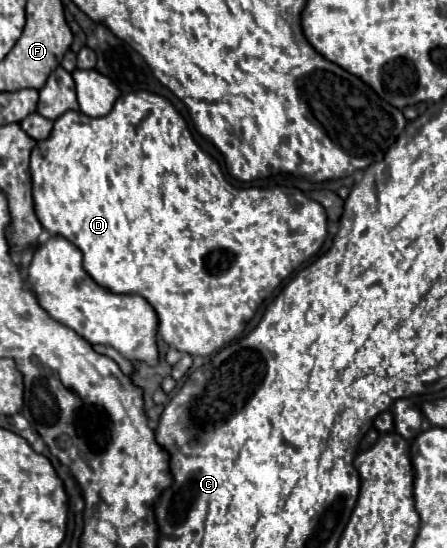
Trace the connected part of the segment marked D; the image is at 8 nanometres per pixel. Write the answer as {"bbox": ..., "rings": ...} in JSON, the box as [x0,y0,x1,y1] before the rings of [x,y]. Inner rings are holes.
{"bbox":[31,91,327,355],"rings":[[[133,91],[127,95],[121,95],[111,113],[91,119],[83,115],[81,111],[67,111],[59,119],[55,119],[53,131],[47,139],[37,141],[35,149],[31,151],[31,179],[33,179],[33,201],[35,201],[35,213],[45,225],[45,229],[55,237],[61,235],[67,241],[71,241],[75,247],[83,253],[85,271],[105,289],[113,293],[137,293],[145,297],[153,309],[159,315],[159,335],[161,339],[175,347],[181,353],[189,355],[211,355],[231,339],[243,333],[247,321],[255,315],[257,307],[273,295],[273,291],[287,279],[293,271],[297,271],[305,261],[309,261],[323,245],[327,237],[327,215],[325,209],[305,197],[303,191],[295,187],[233,187],[227,177],[223,175],[219,163],[207,155],[193,139],[185,119],[175,111],[175,107],[161,95],[149,93],[149,91]],[[123,151],[135,151],[137,161],[133,169],[125,169]]]}

